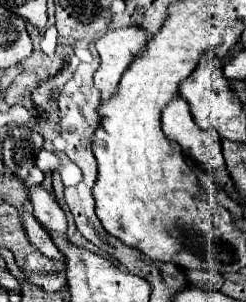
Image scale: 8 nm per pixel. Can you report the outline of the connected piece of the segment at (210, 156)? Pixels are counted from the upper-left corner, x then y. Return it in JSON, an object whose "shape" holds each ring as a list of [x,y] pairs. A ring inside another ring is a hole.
{"shape":[[[175,97],[161,113],[163,131],[169,139],[177,141],[185,155],[193,157],[199,165],[217,171],[223,169],[221,135],[215,129],[199,129],[191,117],[189,103]]]}

